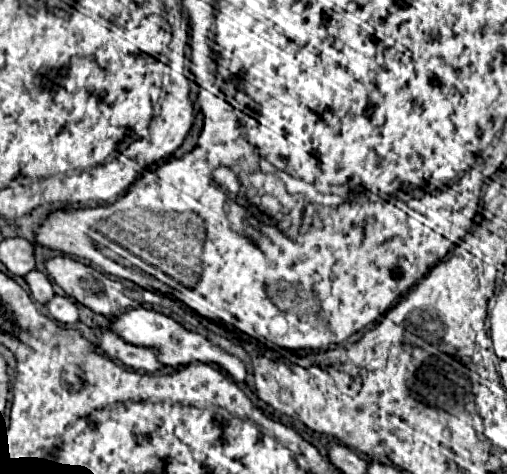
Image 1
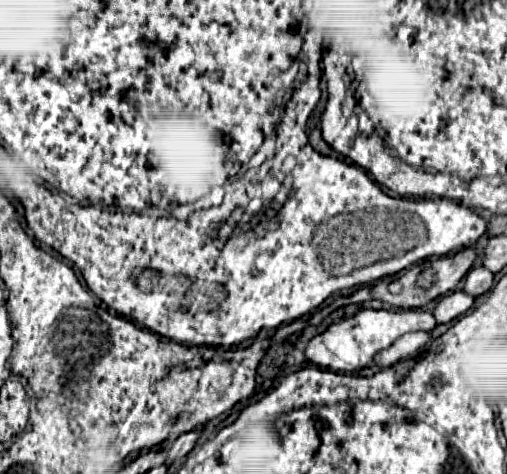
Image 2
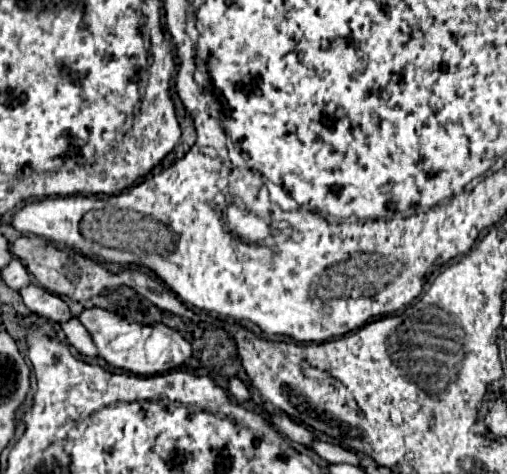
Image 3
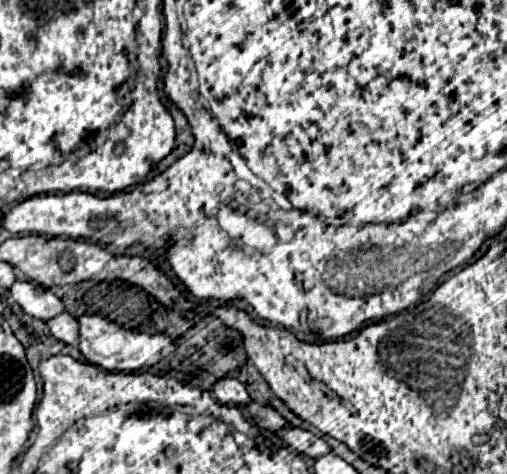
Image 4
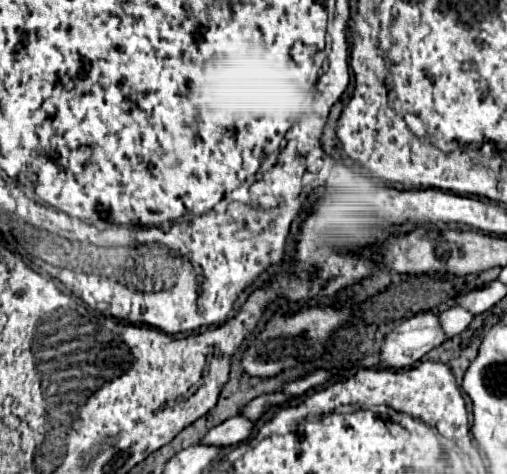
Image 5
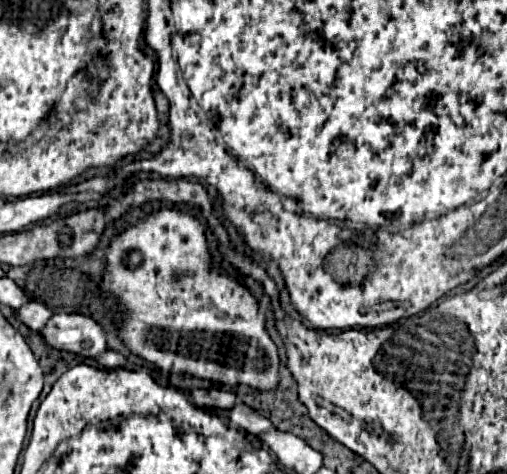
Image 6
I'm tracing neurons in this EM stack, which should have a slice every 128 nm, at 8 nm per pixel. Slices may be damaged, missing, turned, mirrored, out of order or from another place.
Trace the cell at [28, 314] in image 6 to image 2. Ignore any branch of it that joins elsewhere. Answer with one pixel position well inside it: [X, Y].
[414, 342]

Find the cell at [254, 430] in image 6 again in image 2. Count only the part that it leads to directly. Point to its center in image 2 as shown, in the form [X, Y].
[145, 463]

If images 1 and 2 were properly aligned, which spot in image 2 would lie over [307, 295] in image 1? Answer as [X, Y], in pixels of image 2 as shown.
[199, 295]

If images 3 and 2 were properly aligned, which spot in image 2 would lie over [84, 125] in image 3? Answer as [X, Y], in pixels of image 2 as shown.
[422, 125]

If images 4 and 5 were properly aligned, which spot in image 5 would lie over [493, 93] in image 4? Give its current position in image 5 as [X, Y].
[13, 93]

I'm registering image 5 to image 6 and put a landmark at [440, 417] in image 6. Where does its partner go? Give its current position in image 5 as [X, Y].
[66, 417]

